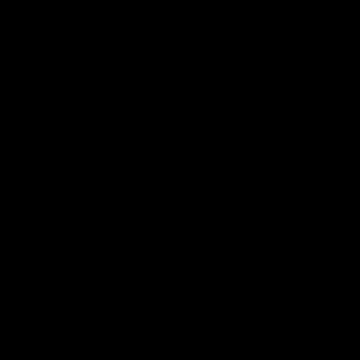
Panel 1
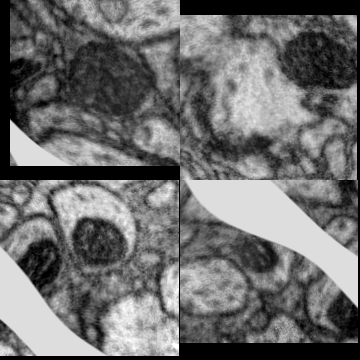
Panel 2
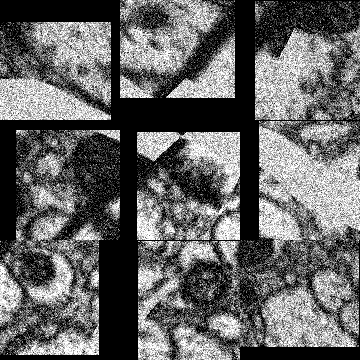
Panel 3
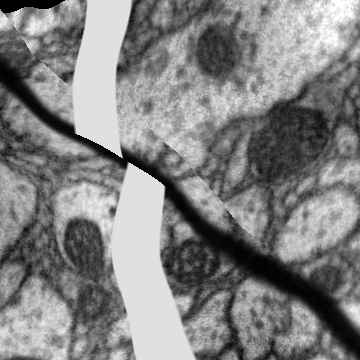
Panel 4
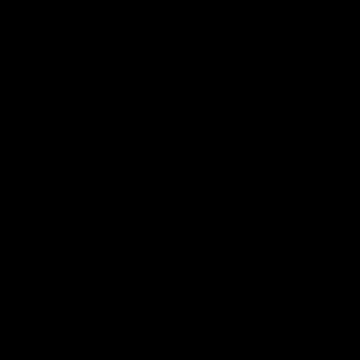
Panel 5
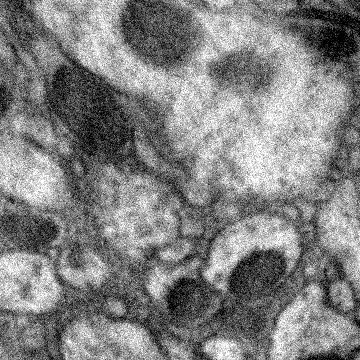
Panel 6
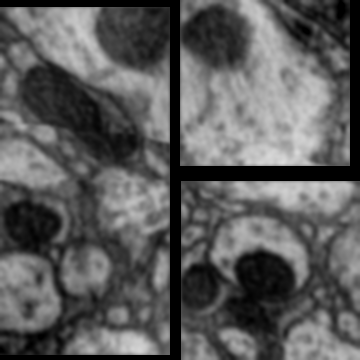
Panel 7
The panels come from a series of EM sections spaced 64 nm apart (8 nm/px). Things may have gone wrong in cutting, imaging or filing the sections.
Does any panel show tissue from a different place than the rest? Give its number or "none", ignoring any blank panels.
none

